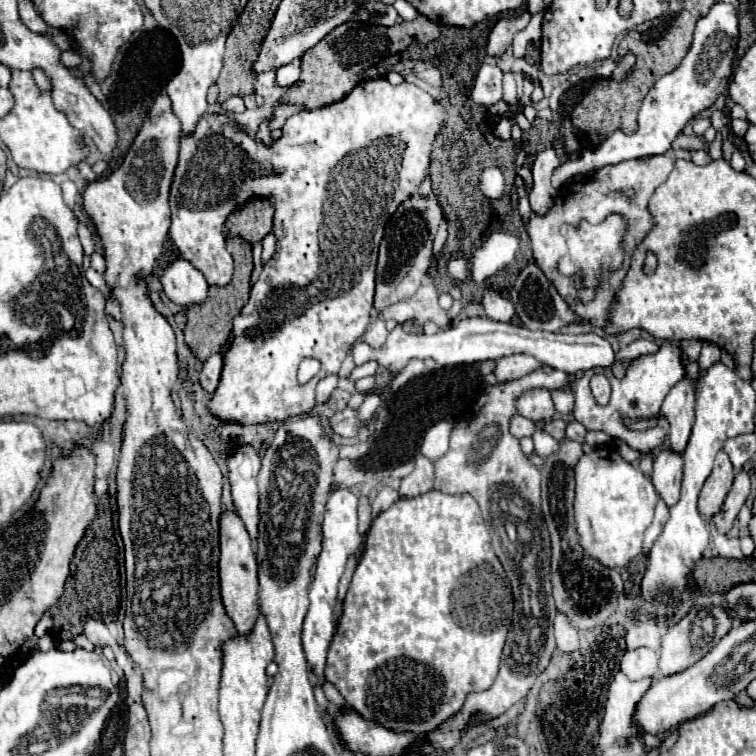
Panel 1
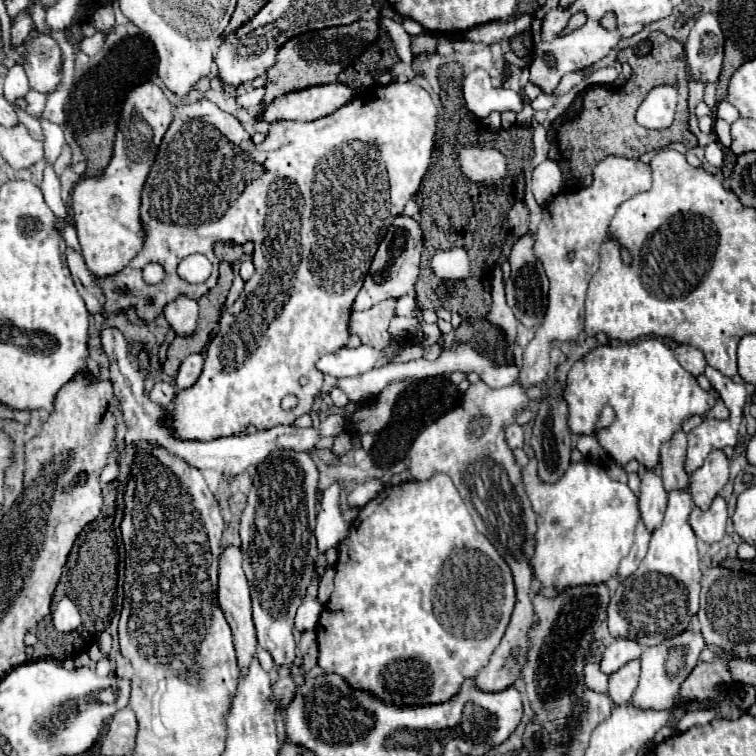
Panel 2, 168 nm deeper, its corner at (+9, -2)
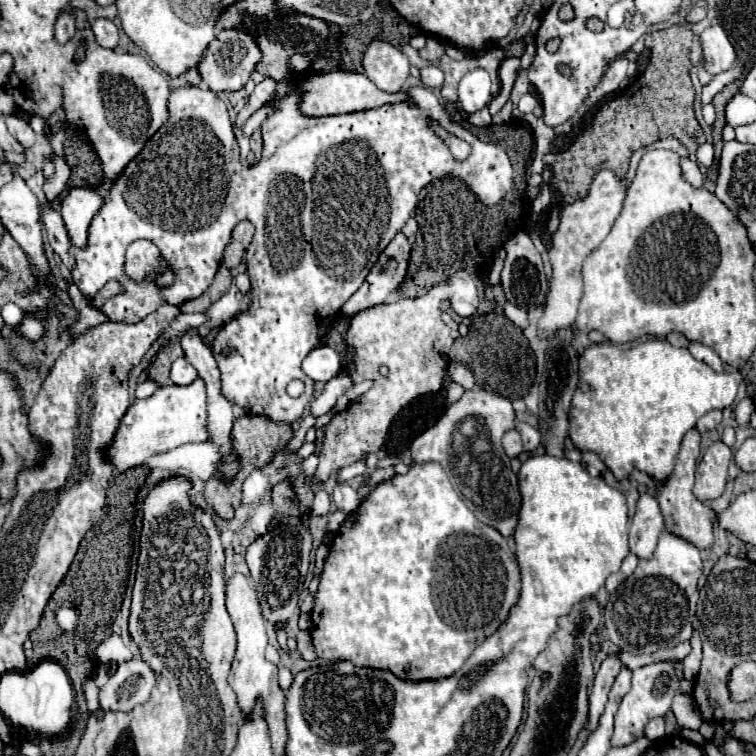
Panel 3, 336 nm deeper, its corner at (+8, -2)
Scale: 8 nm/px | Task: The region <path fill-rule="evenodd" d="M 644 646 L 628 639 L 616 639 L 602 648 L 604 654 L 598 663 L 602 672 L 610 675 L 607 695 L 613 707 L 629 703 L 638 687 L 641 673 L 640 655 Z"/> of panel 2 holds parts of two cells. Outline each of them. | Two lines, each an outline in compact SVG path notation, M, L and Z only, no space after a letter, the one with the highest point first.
M616 639L609 646L602 648L604 654L598 663L602 672L613 675L618 672L624 664L632 660L640 659L644 646L628 639Z
M637 659L627 662L618 672L610 675L607 685L607 695L611 703L613 703L613 707L629 703L636 687L638 687L640 673L641 664L640 660Z

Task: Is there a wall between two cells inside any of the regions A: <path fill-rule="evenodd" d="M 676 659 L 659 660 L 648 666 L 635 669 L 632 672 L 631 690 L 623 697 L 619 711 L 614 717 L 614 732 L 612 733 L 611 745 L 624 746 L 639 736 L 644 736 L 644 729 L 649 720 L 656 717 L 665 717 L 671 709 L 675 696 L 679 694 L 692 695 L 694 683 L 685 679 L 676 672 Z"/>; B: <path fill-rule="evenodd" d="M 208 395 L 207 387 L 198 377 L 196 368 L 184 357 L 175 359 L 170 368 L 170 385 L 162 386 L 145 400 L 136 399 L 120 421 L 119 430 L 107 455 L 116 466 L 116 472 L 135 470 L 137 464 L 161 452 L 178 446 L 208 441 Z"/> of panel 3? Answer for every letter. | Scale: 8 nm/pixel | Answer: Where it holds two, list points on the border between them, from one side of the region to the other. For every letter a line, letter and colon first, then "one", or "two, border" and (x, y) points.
A: one
B: two, border (197, 376), (185, 385), (170, 383)

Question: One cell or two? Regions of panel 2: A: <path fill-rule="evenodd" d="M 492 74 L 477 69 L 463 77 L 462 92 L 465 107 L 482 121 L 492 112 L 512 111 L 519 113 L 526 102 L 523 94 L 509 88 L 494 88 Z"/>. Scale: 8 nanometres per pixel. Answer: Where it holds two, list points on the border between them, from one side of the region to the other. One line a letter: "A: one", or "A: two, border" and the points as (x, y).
A: one

